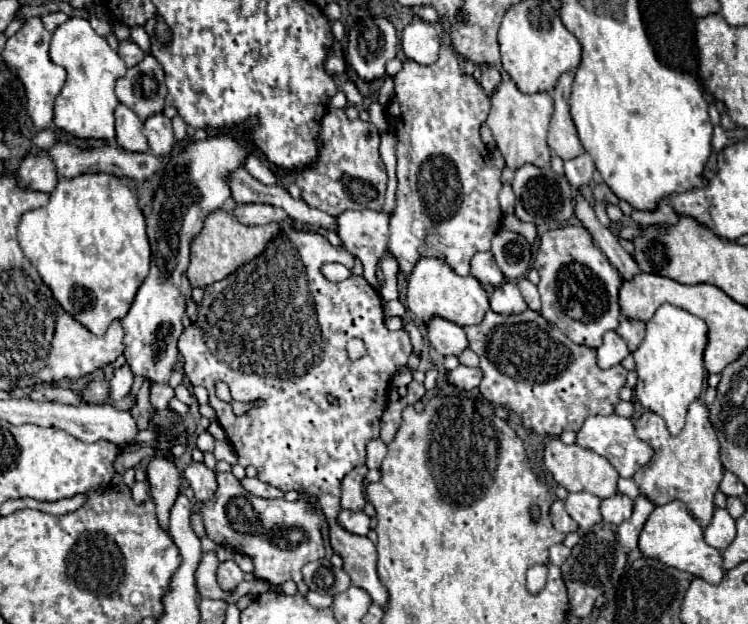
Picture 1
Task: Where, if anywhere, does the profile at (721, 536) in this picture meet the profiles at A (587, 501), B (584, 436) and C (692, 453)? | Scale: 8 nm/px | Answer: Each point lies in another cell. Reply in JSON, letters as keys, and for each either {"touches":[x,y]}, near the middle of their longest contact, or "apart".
{"A":"apart","B":"apart","C":{"touches":[712,517]}}

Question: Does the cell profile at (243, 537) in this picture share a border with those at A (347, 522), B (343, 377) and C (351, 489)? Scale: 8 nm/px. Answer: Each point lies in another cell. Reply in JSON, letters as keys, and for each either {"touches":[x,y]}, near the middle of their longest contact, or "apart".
{"A":"apart","B":{"touches":[320,512]},"C":"apart"}

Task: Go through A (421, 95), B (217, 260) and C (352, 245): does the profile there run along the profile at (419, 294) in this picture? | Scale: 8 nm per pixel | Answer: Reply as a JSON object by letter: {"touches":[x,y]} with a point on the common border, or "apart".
{"A":{"touches":[442,261]},"B":"apart","C":"apart"}

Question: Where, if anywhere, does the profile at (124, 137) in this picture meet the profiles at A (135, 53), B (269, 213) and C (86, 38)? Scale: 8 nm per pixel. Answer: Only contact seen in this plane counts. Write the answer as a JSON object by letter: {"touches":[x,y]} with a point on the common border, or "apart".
{"A":"apart","B":"apart","C":{"touches":[115,120]}}

